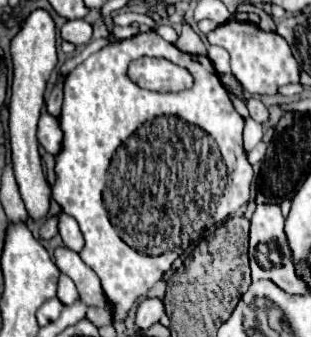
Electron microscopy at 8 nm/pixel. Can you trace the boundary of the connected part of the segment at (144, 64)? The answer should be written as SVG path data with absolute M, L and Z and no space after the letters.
M140 57L130 63L128 75L138 87L158 93L178 93L192 87L192 75L166 59Z

